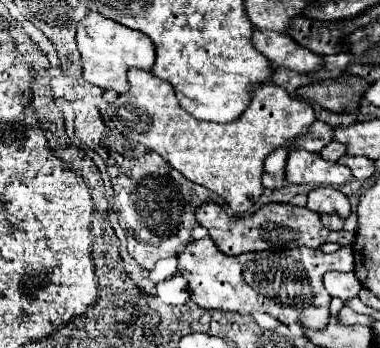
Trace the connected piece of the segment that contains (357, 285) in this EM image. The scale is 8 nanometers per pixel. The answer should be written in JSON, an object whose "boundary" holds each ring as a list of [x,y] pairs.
{"boundary":[[[327,272],[325,274],[325,288],[331,296],[337,296],[341,300],[349,300],[359,294],[363,288],[361,280],[355,276],[355,272]]]}

